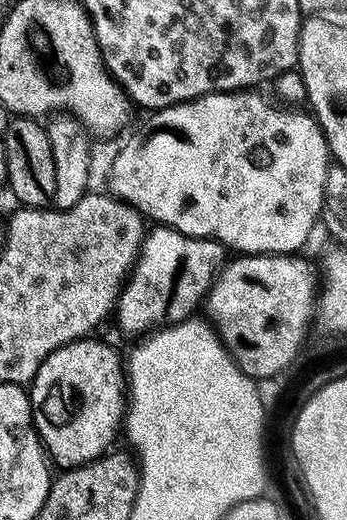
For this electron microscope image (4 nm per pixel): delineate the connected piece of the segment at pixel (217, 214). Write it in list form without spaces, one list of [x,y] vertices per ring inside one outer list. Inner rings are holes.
[[[244,89],[242,91],[218,91],[212,95],[203,95],[199,99],[189,99],[185,103],[178,103],[172,107],[166,107],[154,112],[151,120],[120,149],[111,163],[111,176],[107,183],[110,194],[117,199],[123,199],[130,205],[136,207],[148,220],[156,224],[171,227],[182,235],[192,235],[198,239],[215,239],[222,243],[224,248],[235,250],[235,253],[244,255],[289,255],[302,252],[307,238],[311,235],[315,223],[320,222],[323,213],[323,194],[325,193],[325,177],[329,166],[329,152],[327,150],[327,139],[314,114],[303,109],[296,109],[291,105],[280,105],[278,102],[270,103],[260,92],[255,89]]]

